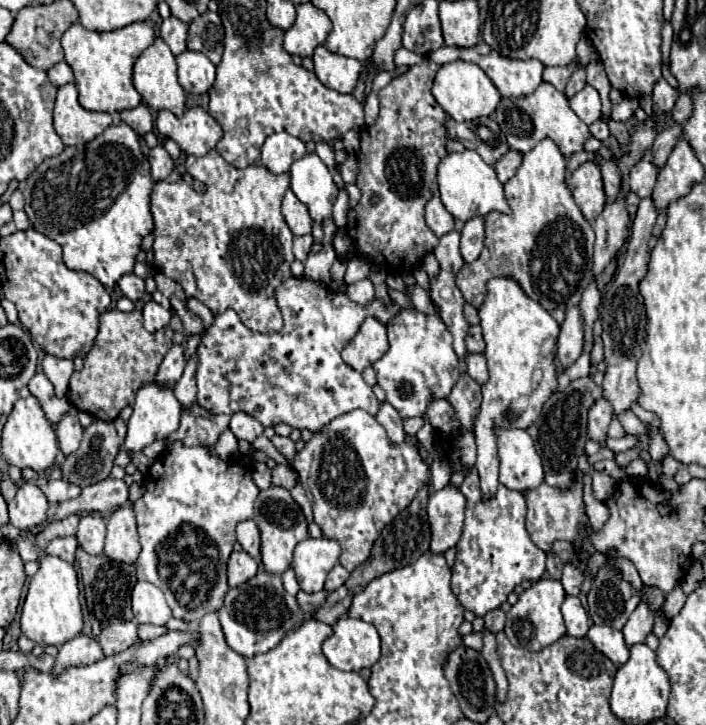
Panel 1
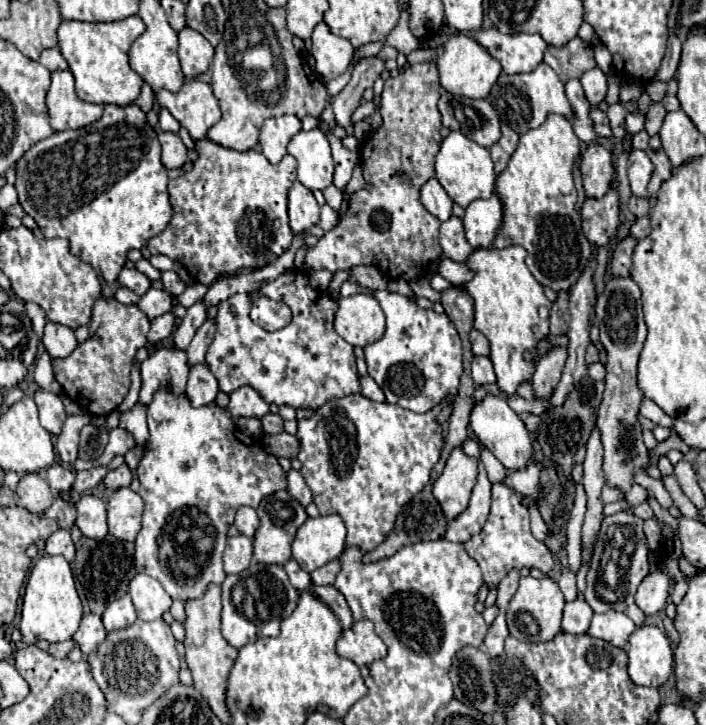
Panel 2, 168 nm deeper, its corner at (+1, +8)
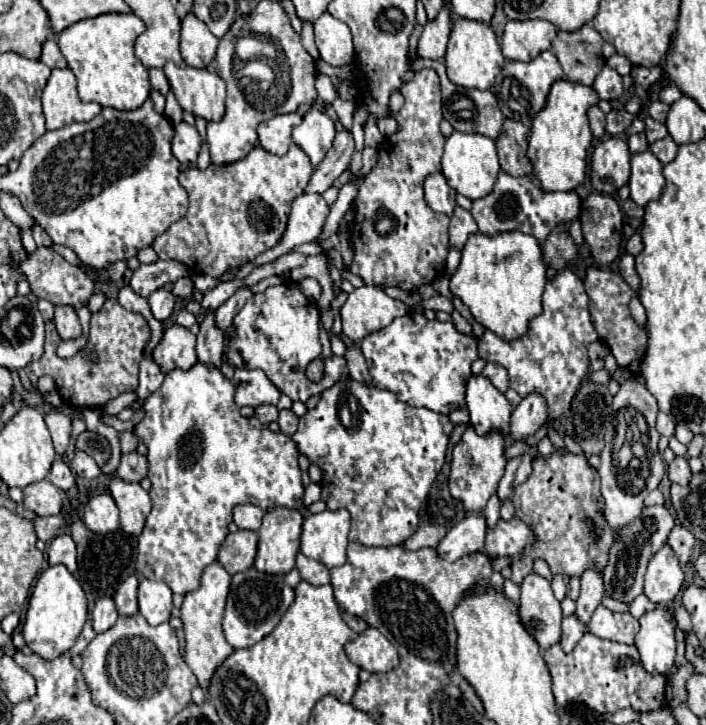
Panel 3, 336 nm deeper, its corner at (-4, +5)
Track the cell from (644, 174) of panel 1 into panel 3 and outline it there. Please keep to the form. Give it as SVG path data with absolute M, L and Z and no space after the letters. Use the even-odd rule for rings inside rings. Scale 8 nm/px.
M645 150L631 158L631 178L629 178L629 190L631 200L639 206L647 206L651 200L661 198L661 190L665 188L663 178L663 164L657 162L657 158Z

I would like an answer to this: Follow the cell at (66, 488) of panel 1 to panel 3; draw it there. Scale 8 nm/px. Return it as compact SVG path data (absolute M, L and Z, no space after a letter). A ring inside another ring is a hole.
M55 458L53 466L51 466L49 474L47 474L47 480L53 482L57 488L65 490L65 492L75 484L75 476L73 476L71 468L61 458Z

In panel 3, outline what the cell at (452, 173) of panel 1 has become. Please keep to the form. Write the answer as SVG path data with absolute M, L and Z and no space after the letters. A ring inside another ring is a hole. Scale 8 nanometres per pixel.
M453 132L445 142L445 154L443 154L443 174L453 190L459 194L477 200L487 196L493 190L495 178L499 174L499 158L495 150L495 140L483 136L483 134L465 134L465 132Z

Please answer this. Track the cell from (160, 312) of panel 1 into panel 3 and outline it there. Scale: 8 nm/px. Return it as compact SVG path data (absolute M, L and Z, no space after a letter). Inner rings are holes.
M159 288L155 290L151 296L149 296L149 306L151 306L151 312L157 320L167 320L171 314L173 314L173 308L175 308L175 296L165 290L165 288Z

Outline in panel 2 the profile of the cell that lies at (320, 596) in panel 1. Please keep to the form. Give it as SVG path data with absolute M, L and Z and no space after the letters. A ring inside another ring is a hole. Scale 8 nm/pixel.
M310 585L310 591L312 591L312 595L316 595L322 603L326 603L334 611L334 615L340 619L344 629L352 627L354 619L352 619L350 607L346 605L344 595L336 587L332 587L332 585Z

